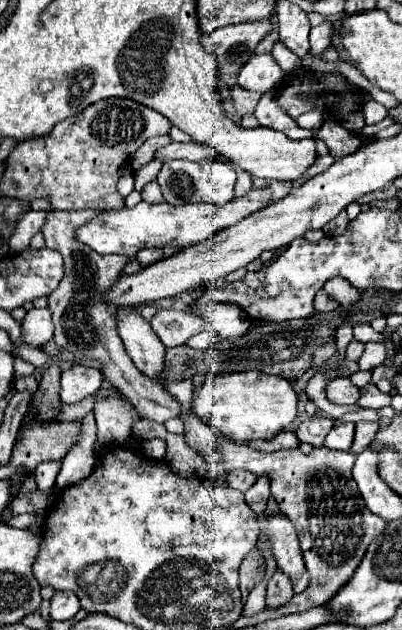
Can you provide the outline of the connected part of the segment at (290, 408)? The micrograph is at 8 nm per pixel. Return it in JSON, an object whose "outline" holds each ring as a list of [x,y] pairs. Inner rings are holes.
{"outline":[[[259,369],[221,373],[209,377],[201,389],[195,391],[193,411],[201,419],[209,419],[225,439],[247,445],[249,441],[269,441],[279,435],[297,417],[299,397],[287,379],[277,375],[265,375]]]}

